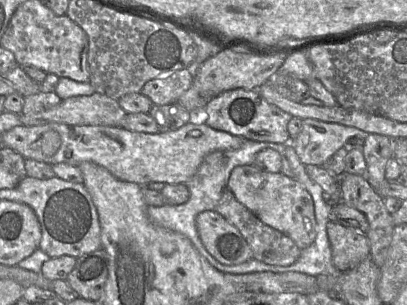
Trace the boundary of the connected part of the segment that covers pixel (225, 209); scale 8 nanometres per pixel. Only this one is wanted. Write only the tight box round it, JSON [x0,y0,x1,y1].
[214,187,302,266]

